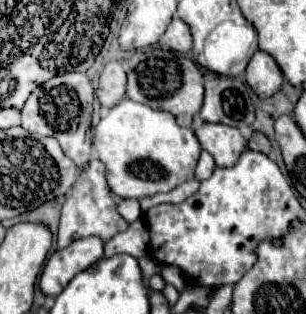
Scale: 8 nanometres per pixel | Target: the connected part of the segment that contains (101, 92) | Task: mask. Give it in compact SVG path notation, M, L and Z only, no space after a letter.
M110 61L102 75L98 85L98 99L102 107L114 107L126 97L126 71L118 61Z

